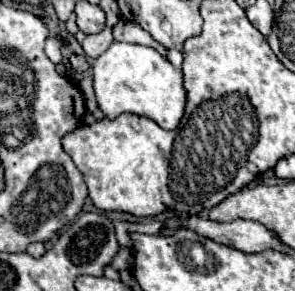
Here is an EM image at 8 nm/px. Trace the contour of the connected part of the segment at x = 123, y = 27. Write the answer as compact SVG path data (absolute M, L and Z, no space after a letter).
M118 21L116 25L114 25L114 39L116 41L126 41L126 43L138 43L138 45L152 45L158 53L165 58L167 58L167 50L162 47L162 45L158 45L144 29L140 29L138 25L134 25L134 23L126 23L126 21Z

